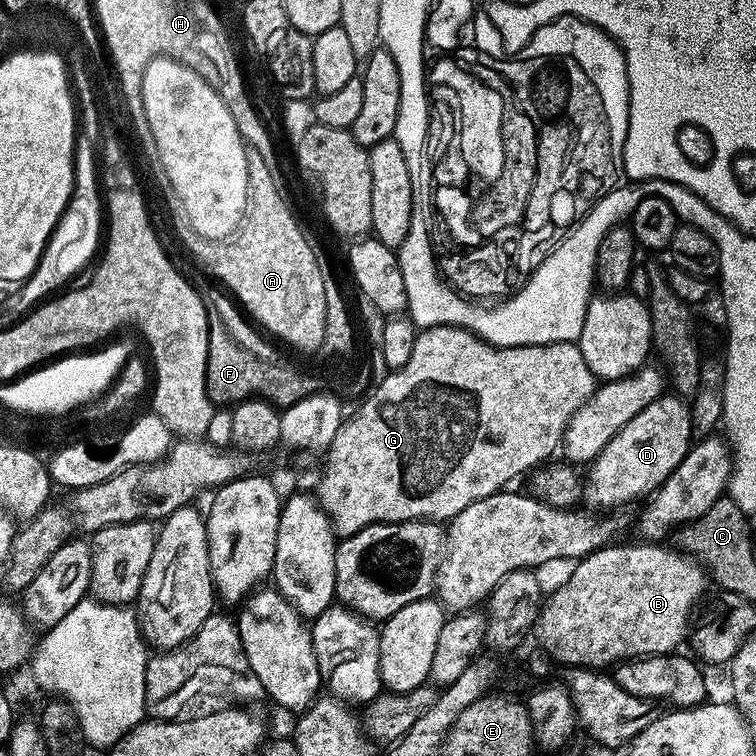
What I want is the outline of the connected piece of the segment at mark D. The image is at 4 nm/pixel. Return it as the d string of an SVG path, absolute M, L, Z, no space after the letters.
M675 394L660 396L650 402L650 406L642 410L642 414L634 414L634 418L630 418L630 422L626 422L626 426L618 430L618 434L614 434L609 444L591 461L587 469L588 480L586 476L586 483L583 485L583 499L589 500L593 509L600 508L596 510L620 510L625 507L623 504L628 504L631 500L643 501L651 497L656 489L666 482L666 478L670 478L670 474L678 466L678 462L682 462L693 443L689 405Z

